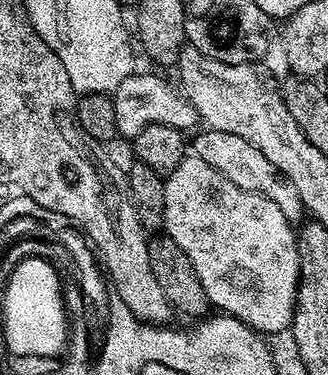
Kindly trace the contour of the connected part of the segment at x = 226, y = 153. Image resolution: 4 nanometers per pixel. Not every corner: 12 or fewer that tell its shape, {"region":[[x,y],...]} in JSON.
{"region":[[210,128],[194,157],[304,221],[297,188],[253,144]]}

